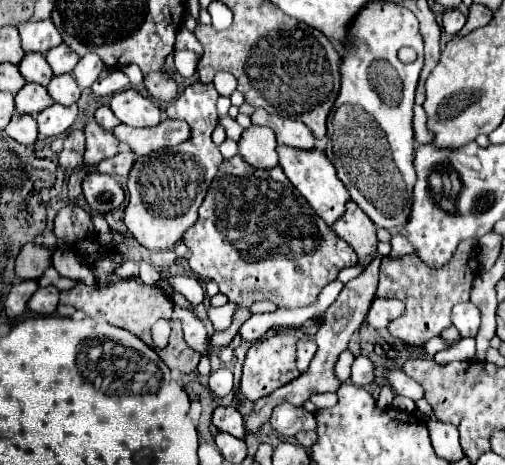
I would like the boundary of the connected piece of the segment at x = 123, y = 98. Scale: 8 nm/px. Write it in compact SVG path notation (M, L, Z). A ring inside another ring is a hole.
M126 89L120 93L112 95L110 101L110 109L114 111L114 115L120 119L120 123L130 125L130 127L156 127L162 121L162 111L156 105L156 101L152 101L150 97L144 97L140 91L136 89Z

